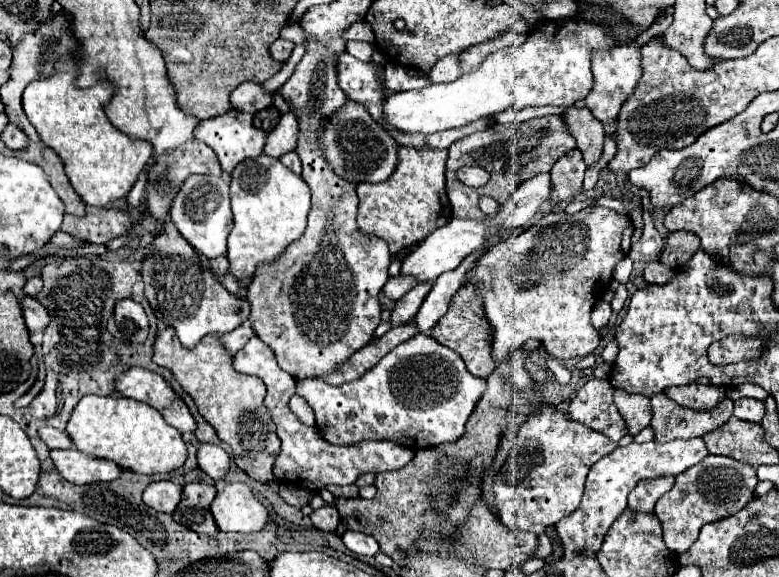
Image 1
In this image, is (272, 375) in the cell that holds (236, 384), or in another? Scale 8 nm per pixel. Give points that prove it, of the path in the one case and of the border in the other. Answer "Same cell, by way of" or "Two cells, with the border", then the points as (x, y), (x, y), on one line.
Two cells, with the border (234, 356), (233, 367), (235, 371), (245, 375), (257, 376), (266, 385), (264, 404), (271, 412), (271, 417), (275, 422), (277, 431)

